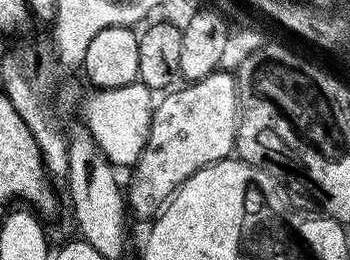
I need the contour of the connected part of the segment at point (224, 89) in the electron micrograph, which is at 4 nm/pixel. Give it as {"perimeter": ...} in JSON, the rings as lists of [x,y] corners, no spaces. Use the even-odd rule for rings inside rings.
{"perimeter":[[[221,69],[210,73],[210,77],[202,77],[198,81],[180,86],[169,90],[161,98],[165,99],[161,103],[159,100],[153,106],[148,140],[138,161],[131,168],[132,180],[126,183],[126,202],[135,218],[137,215],[140,219],[151,220],[159,215],[176,190],[190,176],[198,173],[198,169],[229,158],[236,150],[236,122],[240,119],[240,95],[236,92],[235,74],[231,70],[228,72],[227,69]]]}

